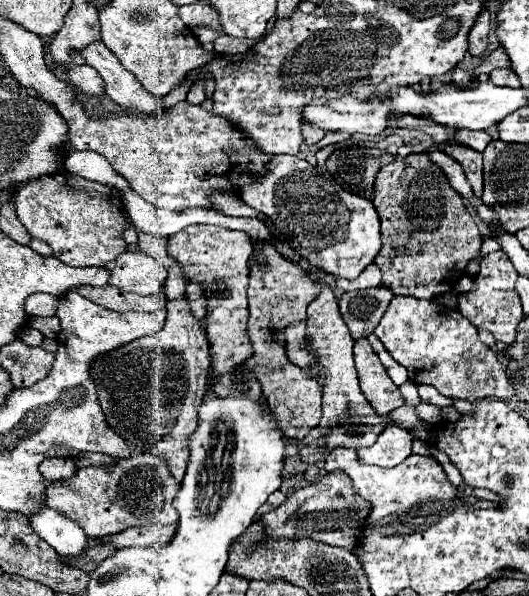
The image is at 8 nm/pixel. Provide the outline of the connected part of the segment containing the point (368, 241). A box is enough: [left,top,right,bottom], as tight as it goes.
[239,156,381,280]

